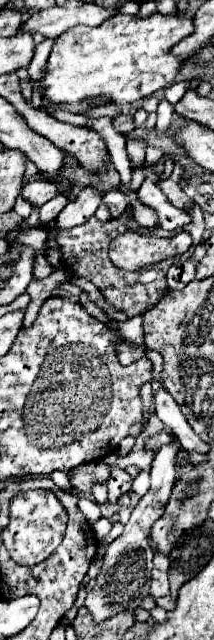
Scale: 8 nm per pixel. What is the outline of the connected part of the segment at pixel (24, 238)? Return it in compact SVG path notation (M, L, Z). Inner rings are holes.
M35 226L35 228L27 228L27 230L21 230L21 234L17 236L17 242L19 244L25 244L25 246L31 246L33 250L41 252L45 248L45 242L47 242L47 230L41 228L41 226Z

